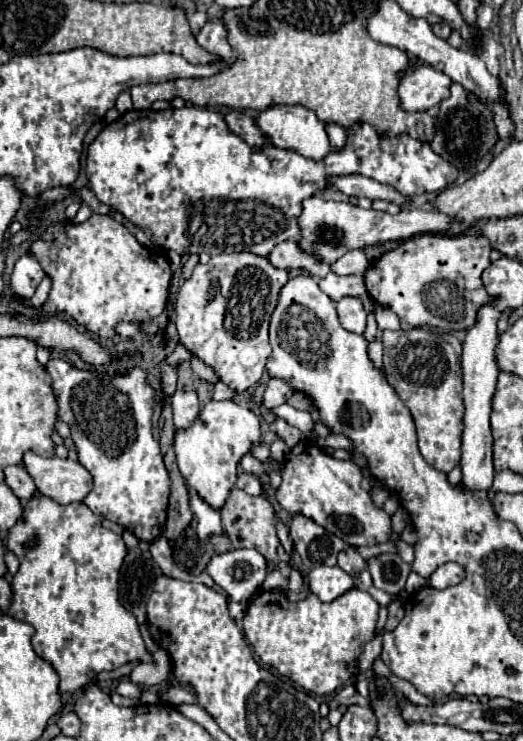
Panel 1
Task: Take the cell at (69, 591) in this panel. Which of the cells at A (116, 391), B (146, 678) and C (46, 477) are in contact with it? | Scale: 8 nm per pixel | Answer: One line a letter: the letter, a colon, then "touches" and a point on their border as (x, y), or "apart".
A: touches (91, 510)
B: touches (146, 661)
C: touches (55, 501)

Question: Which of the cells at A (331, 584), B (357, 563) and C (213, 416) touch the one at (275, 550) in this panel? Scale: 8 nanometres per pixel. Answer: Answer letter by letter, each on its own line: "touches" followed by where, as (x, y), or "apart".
A: apart
B: apart
C: touches (227, 497)

